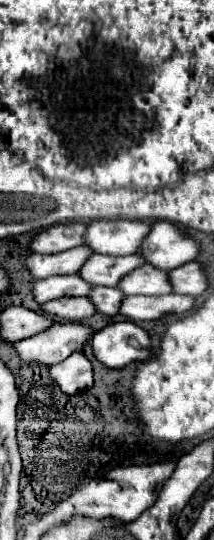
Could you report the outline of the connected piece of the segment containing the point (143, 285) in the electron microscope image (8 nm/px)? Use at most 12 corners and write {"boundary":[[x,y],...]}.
{"boundary":[[145,263],[117,285],[125,295],[169,291],[163,269]]}

